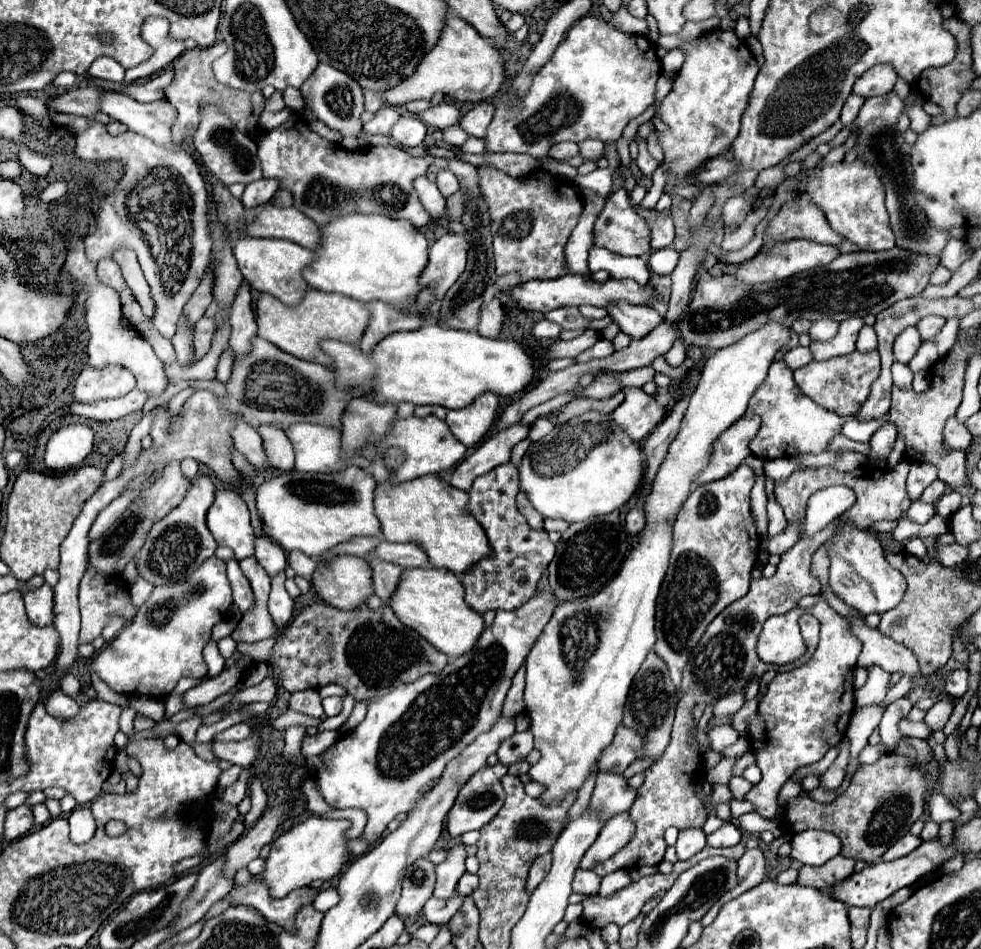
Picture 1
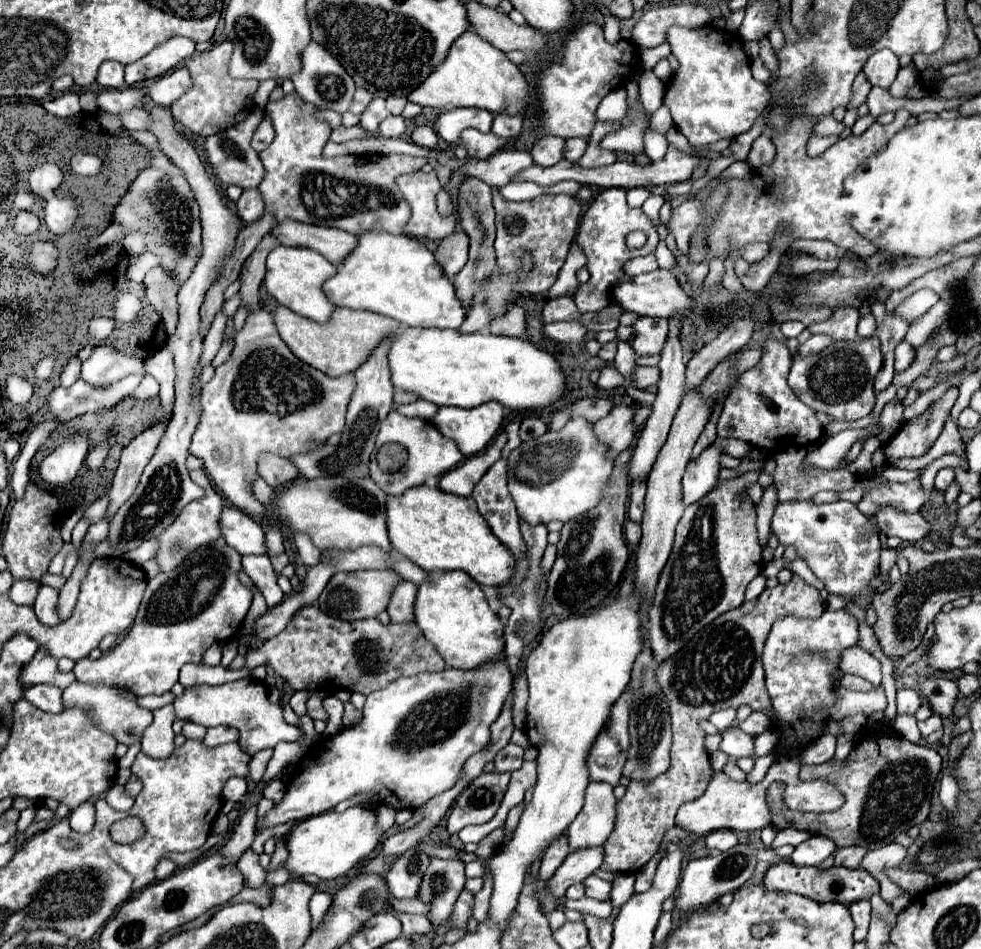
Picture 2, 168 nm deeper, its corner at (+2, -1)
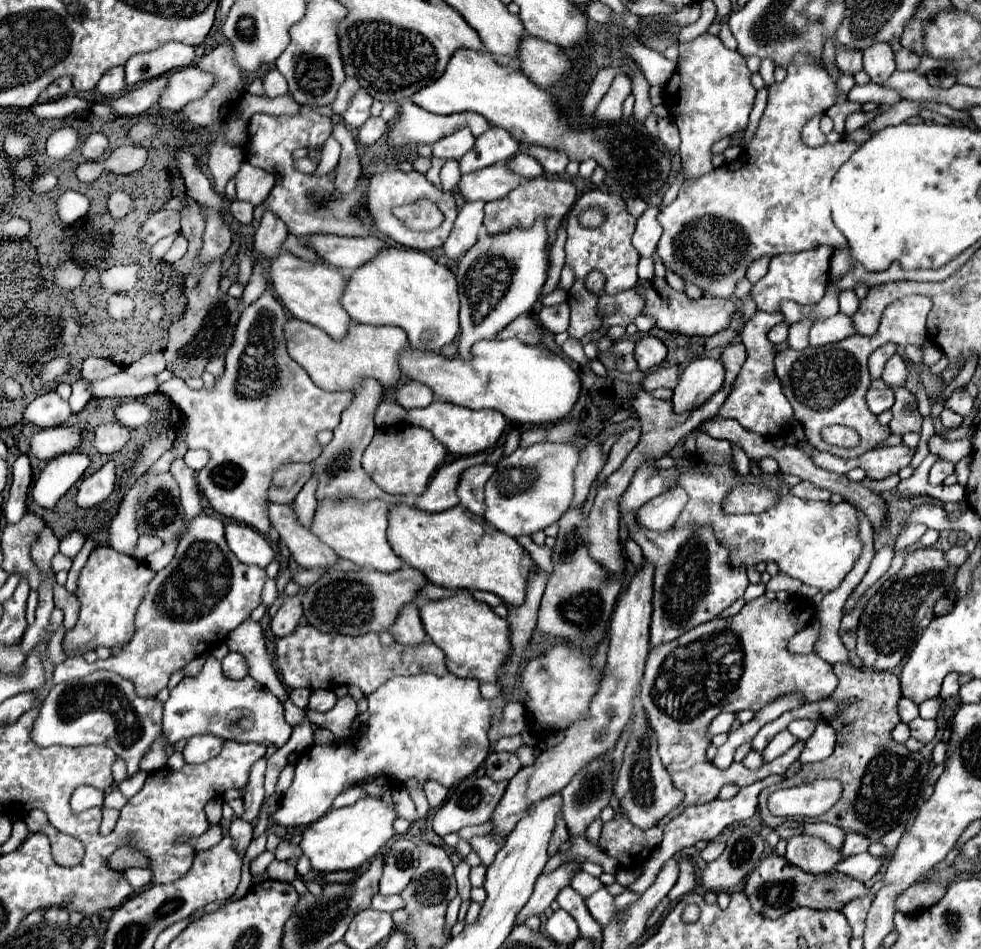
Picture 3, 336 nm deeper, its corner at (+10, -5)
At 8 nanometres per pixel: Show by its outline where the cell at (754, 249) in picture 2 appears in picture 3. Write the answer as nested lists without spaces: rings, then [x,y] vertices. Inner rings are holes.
[[[762,256],[760,260],[754,260],[754,262],[748,266],[746,278],[748,278],[752,284],[756,284],[756,282],[766,274],[768,264],[770,264],[770,258],[772,258],[772,256]]]

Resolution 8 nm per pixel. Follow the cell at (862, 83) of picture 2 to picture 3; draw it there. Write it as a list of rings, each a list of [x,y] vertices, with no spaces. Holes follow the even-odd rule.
[[[836,48],[836,64],[842,70],[842,74],[854,76],[854,74],[858,74],[862,70],[862,52]]]

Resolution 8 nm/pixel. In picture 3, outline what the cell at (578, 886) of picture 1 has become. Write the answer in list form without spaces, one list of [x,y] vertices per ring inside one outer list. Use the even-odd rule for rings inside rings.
[[[604,886],[586,898],[586,908],[602,926],[606,926],[610,918],[618,914],[618,910],[614,908],[614,896]]]

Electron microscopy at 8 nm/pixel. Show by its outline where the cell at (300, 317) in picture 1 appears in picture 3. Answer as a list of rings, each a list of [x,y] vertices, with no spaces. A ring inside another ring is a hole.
[[[290,318],[284,324],[284,338],[290,358],[296,360],[308,372],[316,386],[330,392],[354,390],[360,378],[376,378],[384,388],[392,388],[400,382],[396,358],[408,346],[404,330],[396,326],[368,326],[360,322],[352,322],[348,326],[348,334],[342,340],[334,340],[324,334],[324,330],[308,322]]]

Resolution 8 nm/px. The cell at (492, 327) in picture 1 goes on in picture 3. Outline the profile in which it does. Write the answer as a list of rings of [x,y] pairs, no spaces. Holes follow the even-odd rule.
[[[522,314],[516,320],[512,320],[504,330],[498,332],[498,340],[506,340],[506,338],[520,338],[524,344],[538,344],[542,336],[542,328],[540,324],[536,324],[530,316]]]

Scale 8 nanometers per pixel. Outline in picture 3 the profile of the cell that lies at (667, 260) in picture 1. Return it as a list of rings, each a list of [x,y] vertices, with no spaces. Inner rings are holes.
[[[796,54],[796,58],[792,58],[788,64],[786,80],[770,86],[768,90],[768,106],[760,118],[760,126],[740,158],[714,168],[710,174],[700,176],[700,180],[684,182],[676,200],[670,206],[660,208],[658,214],[664,234],[656,252],[668,258],[664,260],[666,268],[684,280],[690,280],[698,288],[710,290],[712,296],[718,298],[730,298],[736,282],[744,278],[748,264],[760,256],[802,252],[816,246],[846,246],[846,238],[832,222],[828,200],[836,172],[860,148],[860,144],[854,140],[838,140],[834,144],[810,148],[804,146],[801,140],[802,128],[807,121],[817,114],[825,113],[837,102],[837,86],[830,80],[826,68],[816,64],[816,58],[808,54]]]

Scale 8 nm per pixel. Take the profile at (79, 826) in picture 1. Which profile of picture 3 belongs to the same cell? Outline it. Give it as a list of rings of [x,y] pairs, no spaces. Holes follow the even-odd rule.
[[[80,786],[70,798],[70,806],[74,814],[80,814],[92,806],[102,806],[102,802],[104,802],[104,792],[92,786]]]

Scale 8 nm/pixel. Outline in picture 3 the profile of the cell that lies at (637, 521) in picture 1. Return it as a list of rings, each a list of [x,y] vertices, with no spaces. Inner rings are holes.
[[[628,538],[628,540],[624,542],[624,552],[626,552],[628,560],[630,560],[634,566],[640,566],[640,562],[644,562],[642,550],[640,550],[640,546],[638,546],[632,538]]]

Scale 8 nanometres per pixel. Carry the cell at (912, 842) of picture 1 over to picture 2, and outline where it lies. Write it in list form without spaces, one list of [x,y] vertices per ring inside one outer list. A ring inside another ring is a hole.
[[[892,842],[892,844],[886,844],[886,846],[880,846],[876,850],[870,850],[864,860],[860,862],[860,868],[867,870],[872,876],[876,876],[876,880],[880,884],[886,884],[890,882],[888,876],[882,872],[882,869],[889,869],[900,865],[900,862],[904,860],[906,856],[906,848]]]

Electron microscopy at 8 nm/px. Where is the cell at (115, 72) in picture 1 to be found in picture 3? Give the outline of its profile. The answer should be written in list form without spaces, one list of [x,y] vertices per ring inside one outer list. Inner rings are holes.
[[[114,66],[114,68],[104,72],[104,76],[100,78],[96,90],[100,94],[104,94],[104,96],[112,96],[112,94],[122,92],[124,86],[126,86],[126,82],[124,82],[124,66]]]

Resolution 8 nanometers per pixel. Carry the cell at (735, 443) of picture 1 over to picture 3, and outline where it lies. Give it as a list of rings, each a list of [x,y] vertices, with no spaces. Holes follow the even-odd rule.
[[[672,488],[672,490],[666,490],[664,494],[652,498],[650,502],[646,502],[638,510],[636,516],[644,528],[664,532],[664,530],[674,526],[676,518],[680,516],[680,512],[686,506],[686,502],[688,502],[686,490],[684,488]]]

